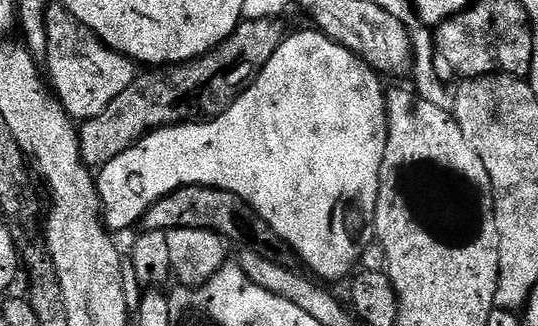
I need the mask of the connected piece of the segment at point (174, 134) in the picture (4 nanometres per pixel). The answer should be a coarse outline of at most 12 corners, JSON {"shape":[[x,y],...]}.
{"shape":[[290,33],[98,169],[112,233],[237,194],[320,281],[376,243],[380,73]]}

